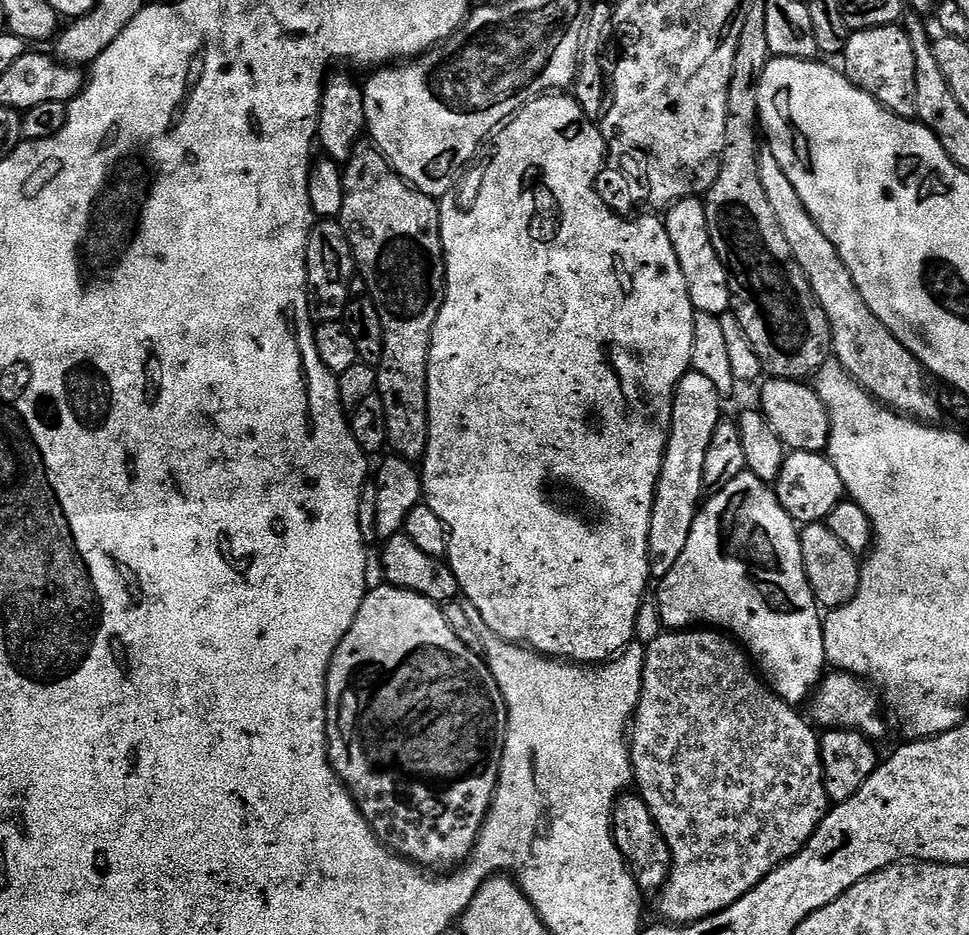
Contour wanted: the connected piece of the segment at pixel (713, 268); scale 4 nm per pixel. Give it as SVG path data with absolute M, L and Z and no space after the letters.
M691 196L680 200L663 213L662 219L666 226L666 234L670 234L670 246L674 246L674 254L678 254L678 266L682 266L682 278L686 278L692 307L697 312L711 316L720 316L723 312L729 311L732 307L732 282L722 258L718 258L718 250L714 250L714 242L710 242L703 199Z

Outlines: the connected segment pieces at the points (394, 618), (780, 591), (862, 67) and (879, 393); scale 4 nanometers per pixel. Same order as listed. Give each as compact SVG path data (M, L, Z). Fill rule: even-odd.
M373 587L365 592L362 606L358 606L358 614L354 618L354 626L350 626L346 638L342 638L328 667L328 761L385 848L425 870L431 870L436 874L448 874L461 867L472 855L478 834L488 817L496 793L496 783L500 781L500 759L504 753L508 711L498 690L498 682L494 682L481 653L467 648L458 638L458 634L454 634L454 630L446 626L441 605L410 590L383 587Z
M744 471L730 482L722 490L711 493L703 501L702 507L696 513L694 526L690 530L690 538L686 542L686 550L682 550L682 555L678 557L678 562L674 562L674 570L666 574L664 579L659 581L658 590L655 589L656 605L660 608L660 622L668 630L692 630L697 626L711 626L729 637L735 638L746 649L747 655L754 658L755 663L760 663L759 671L763 679L767 681L773 692L781 696L786 703L793 706L800 706L800 703L807 701L812 693L816 691L817 684L826 675L826 650L824 649L824 622L821 609L816 603L816 595L812 593L810 582L806 578L806 570L802 562L802 546L800 545L800 528L790 514L778 502L775 491L769 485L763 484L754 474Z
M887 24L881 28L871 28L861 32L852 32L848 37L842 53L842 71L850 83L858 86L866 94L870 94L886 110L903 120L911 120L916 114L916 87L914 86L914 46L910 46L910 38L903 27Z
M767 146L761 147L758 154L758 178L762 178L762 190L766 190L766 199L774 210L774 218L778 218L778 226L782 226L782 234L786 234L790 254L794 254L798 266L802 266L802 274L806 274L814 298L818 298L822 310L826 310L834 359L879 404L921 424L935 425L940 412L942 416L942 404L936 401L934 393L928 392L929 377L924 365L898 342L898 338L894 338L894 334L890 334L890 330L886 330L886 326L882 326L870 306L866 306L866 298L858 294L858 286L854 286L854 278L850 278L850 270L846 270L846 262L842 262L834 242L818 230L806 206L802 206L790 178L786 178L782 166L778 166L778 158L774 158L772 149Z

